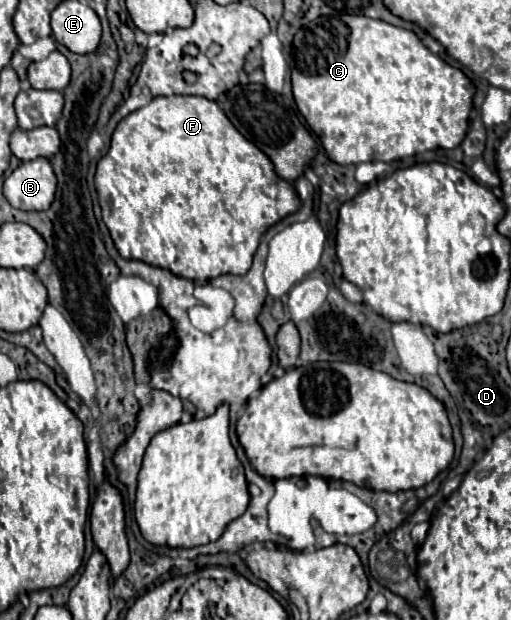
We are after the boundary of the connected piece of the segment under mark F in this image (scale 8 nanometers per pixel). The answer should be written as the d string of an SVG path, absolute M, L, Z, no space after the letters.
M190 95L156 97L146 107L124 117L112 135L110 151L98 161L94 183L96 183L96 191L98 191L98 201L102 207L102 219L112 235L112 241L114 241L118 253L122 253L122 257L134 257L134 259L146 261L150 265L170 269L174 275L192 279L192 281L208 281L208 279L214 279L218 275L228 275L228 273L246 275L252 265L252 257L258 249L260 237L266 233L266 229L272 227L274 223L278 223L282 217L296 213L300 207L300 199L298 199L298 193L294 191L294 187L276 175L272 161L256 145L252 145L246 137L242 137L238 133L238 129L230 123L230 119L224 115L224 111L206 97L190 97Z

